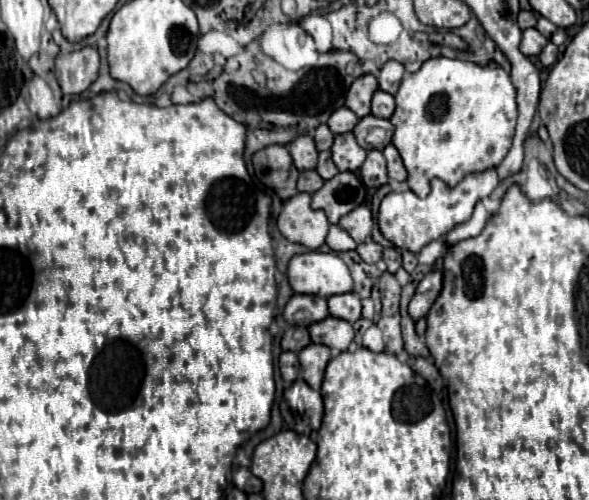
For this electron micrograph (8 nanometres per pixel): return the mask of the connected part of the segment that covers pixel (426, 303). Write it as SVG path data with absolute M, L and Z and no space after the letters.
M429 272L417 286L415 296L409 302L409 314L417 322L427 316L429 308L433 306L435 298L441 292L441 272Z

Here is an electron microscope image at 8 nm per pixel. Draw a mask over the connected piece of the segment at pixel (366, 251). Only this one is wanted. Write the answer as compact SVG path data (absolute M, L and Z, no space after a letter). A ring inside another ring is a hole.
M367 240L367 242L359 244L355 250L367 264L377 264L381 260L381 256L383 256L383 248L373 240Z

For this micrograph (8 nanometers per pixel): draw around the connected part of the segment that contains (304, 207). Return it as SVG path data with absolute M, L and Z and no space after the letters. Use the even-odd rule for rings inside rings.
M295 194L289 198L277 218L277 226L289 242L299 242L309 250L317 250L325 244L331 224L323 210L311 210L309 204L309 194Z

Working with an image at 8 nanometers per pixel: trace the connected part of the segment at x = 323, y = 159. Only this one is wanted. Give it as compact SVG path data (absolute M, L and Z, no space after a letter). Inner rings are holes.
M319 152L319 162L317 162L315 170L323 180L331 180L339 172L331 160L331 152Z

